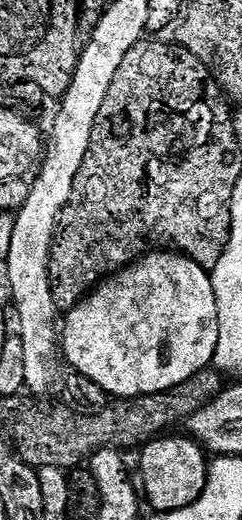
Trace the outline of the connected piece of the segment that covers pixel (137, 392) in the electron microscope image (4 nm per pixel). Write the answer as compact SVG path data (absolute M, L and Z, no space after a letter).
M153 251L145 253L139 261L127 265L119 273L112 274L111 277L104 278L87 297L81 301L75 302L71 306L68 318L62 321L62 357L69 361L77 370L79 376L90 379L98 383L112 399L127 399L130 397L149 397L155 393L161 393L167 389L178 387L186 383L195 373L201 373L212 365L212 356L216 354L220 332L218 331L218 303L214 295L214 287L209 270L204 269L197 261L192 261L183 253L174 253L171 251Z

